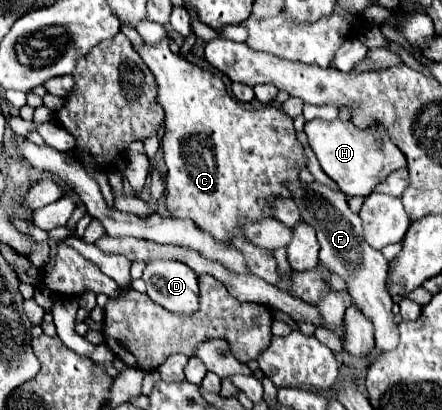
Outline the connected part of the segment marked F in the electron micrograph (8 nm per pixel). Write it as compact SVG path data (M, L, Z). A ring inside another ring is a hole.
M300 182L288 184L294 202L300 206L304 222L308 222L320 242L320 262L334 270L344 282L346 292L350 294L356 308L366 316L374 326L374 342L378 352L390 352L398 346L398 324L396 316L392 314L392 298L386 294L386 272L388 272L388 260L382 256L380 250L372 250L364 238L362 238L362 222L358 214L350 212L346 204L346 196L342 192L334 192L328 186L322 186L318 182L302 184Z

